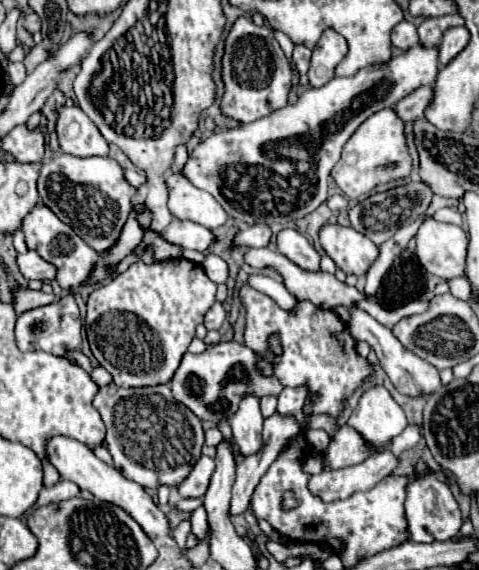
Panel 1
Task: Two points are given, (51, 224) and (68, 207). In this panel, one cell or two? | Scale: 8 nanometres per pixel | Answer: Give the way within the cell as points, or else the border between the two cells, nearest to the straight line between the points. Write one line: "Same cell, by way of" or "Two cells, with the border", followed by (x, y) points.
Two cells, with the border (41, 203), (50, 208), (64, 224), (71, 226), (74, 232), (100, 255)

